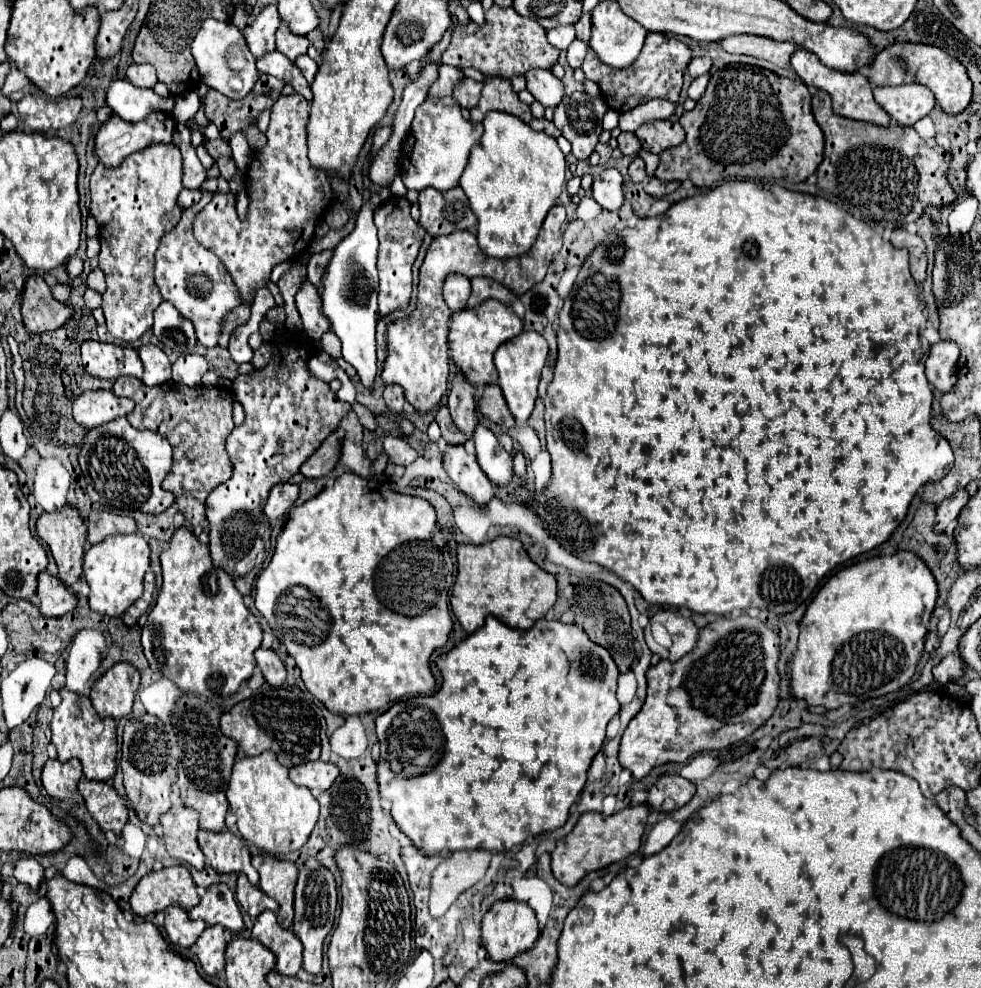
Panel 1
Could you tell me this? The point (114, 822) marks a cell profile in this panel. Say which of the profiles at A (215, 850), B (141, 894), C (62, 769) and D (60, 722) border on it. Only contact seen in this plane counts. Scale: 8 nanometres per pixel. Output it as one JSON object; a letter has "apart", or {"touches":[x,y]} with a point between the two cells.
{"A":"apart","B":"apart","C":{"touches":[79,791]},"D":{"touches":[96,780]}}

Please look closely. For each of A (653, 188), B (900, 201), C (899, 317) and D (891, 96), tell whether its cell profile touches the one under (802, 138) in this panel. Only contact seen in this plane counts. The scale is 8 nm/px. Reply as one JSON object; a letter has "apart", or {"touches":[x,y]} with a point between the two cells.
{"A":{"touches":[660,179]},"B":{"touches":[821,130]},"C":{"touches":[748,179]},"D":"apart"}

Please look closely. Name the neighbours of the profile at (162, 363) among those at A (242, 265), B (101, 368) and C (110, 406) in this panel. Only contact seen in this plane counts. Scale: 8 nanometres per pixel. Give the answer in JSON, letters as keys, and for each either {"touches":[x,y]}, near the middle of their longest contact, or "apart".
{"A":"apart","B":{"touches":[141,362]},"C":"apart"}

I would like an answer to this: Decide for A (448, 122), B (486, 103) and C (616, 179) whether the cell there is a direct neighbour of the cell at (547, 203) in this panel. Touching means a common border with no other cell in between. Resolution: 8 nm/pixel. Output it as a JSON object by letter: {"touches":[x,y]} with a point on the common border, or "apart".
{"A":{"touches":[470,152]},"B":{"touches":[506,113]},"C":"apart"}

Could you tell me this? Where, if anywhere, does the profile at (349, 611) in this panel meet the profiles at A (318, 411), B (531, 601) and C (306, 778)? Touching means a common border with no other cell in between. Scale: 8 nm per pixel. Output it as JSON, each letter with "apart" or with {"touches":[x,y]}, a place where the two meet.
{"A":{"touches":[256,578]},"B":{"touches":[450,596]},"C":"apart"}

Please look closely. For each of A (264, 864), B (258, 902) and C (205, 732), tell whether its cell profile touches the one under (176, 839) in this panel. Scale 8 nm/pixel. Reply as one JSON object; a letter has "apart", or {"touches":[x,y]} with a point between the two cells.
{"A":"apart","B":"apart","C":{"touches":[193,810]}}

